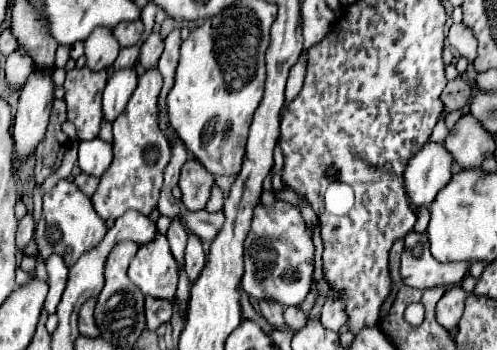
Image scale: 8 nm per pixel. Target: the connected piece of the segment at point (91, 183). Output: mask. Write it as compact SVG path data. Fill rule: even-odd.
M80 173L80 175L74 177L74 185L76 185L84 195L92 197L94 189L98 187L98 179L94 179L94 177L86 177L86 173Z

